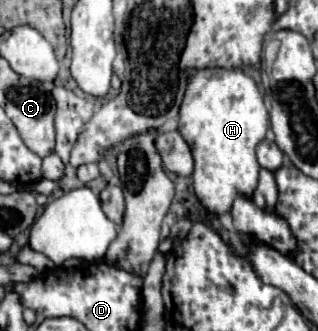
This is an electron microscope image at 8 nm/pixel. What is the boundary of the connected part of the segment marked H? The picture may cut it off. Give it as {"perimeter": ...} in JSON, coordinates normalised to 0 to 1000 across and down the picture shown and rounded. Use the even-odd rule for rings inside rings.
{"perimeter":[[[648,205],[597,236],[566,320],[560,399],[604,453],[610,586],[654,640],[686,653],[730,628],[742,592],[792,598],[818,520],[805,441],[830,423],[836,393],[843,338],[824,284],[755,205]]]}

